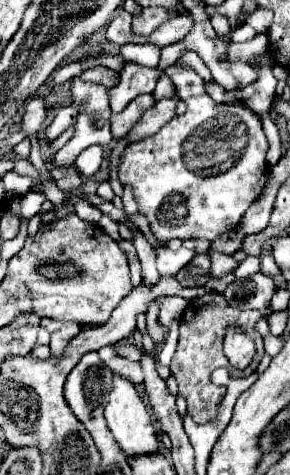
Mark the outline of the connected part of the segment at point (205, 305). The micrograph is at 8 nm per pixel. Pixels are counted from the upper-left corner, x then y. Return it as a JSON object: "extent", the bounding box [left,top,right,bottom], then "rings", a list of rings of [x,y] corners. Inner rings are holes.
{"extent":[170,294,264,424],"rings":[[[206,294],[202,298],[196,298],[188,304],[188,308],[184,310],[182,314],[182,320],[180,320],[180,336],[184,336],[178,344],[178,352],[174,354],[172,358],[172,364],[170,364],[170,372],[172,376],[176,378],[178,382],[178,394],[186,398],[186,404],[188,404],[188,416],[196,422],[196,424],[206,424],[208,420],[214,418],[214,410],[216,410],[216,404],[222,400],[224,396],[224,388],[222,386],[214,386],[210,382],[210,374],[224,366],[230,370],[230,378],[240,378],[240,376],[248,376],[256,370],[260,358],[264,356],[264,346],[262,346],[262,336],[256,332],[256,322],[264,318],[258,310],[236,310],[232,306],[228,306],[226,298],[222,294]],[[230,324],[238,324],[242,330],[246,330],[246,334],[250,338],[254,338],[256,342],[256,354],[254,354],[254,362],[246,368],[246,370],[236,370],[228,364],[226,356],[220,352],[222,348],[222,336],[224,336],[224,328],[230,326]]]}

